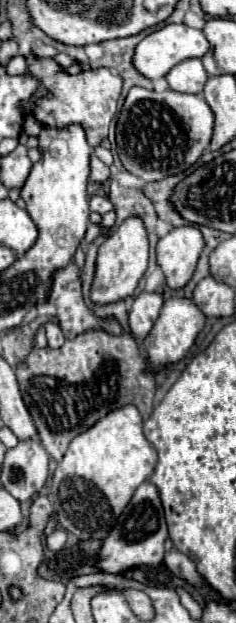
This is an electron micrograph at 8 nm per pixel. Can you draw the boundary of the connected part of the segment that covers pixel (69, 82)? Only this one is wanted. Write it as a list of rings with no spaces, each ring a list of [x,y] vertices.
[[[27,58],[27,66],[31,76],[39,78],[41,84],[53,92],[51,98],[37,98],[33,106],[35,120],[45,128],[65,128],[69,124],[79,124],[85,130],[85,138],[89,146],[99,146],[103,138],[107,138],[109,124],[117,112],[117,100],[121,96],[121,78],[109,68],[99,70],[83,70],[77,76],[63,74],[61,66],[53,60],[35,60]]]

